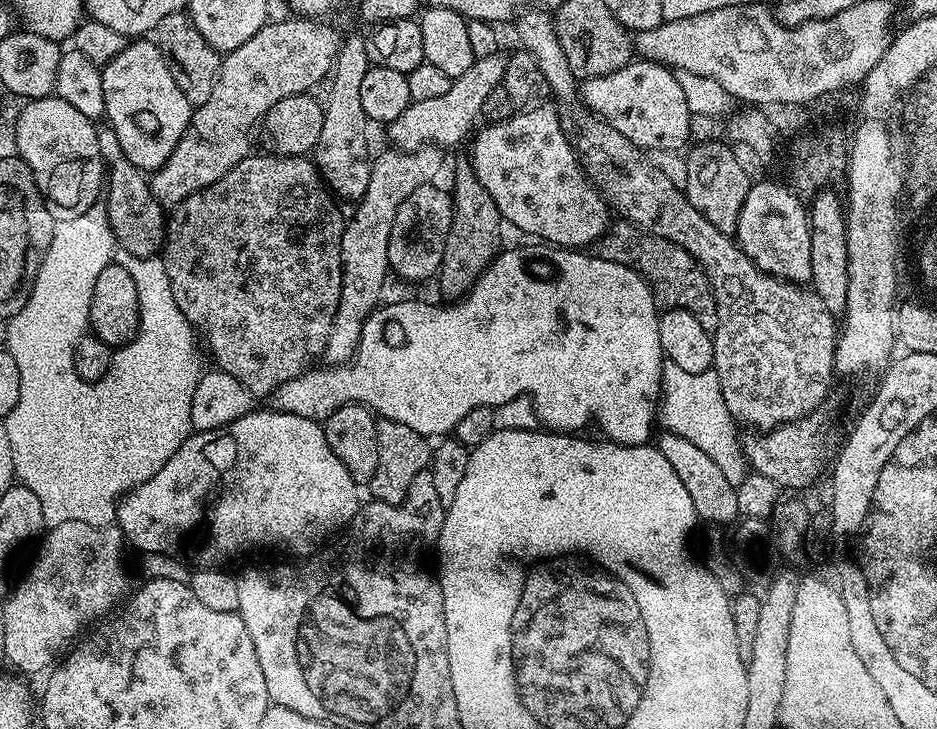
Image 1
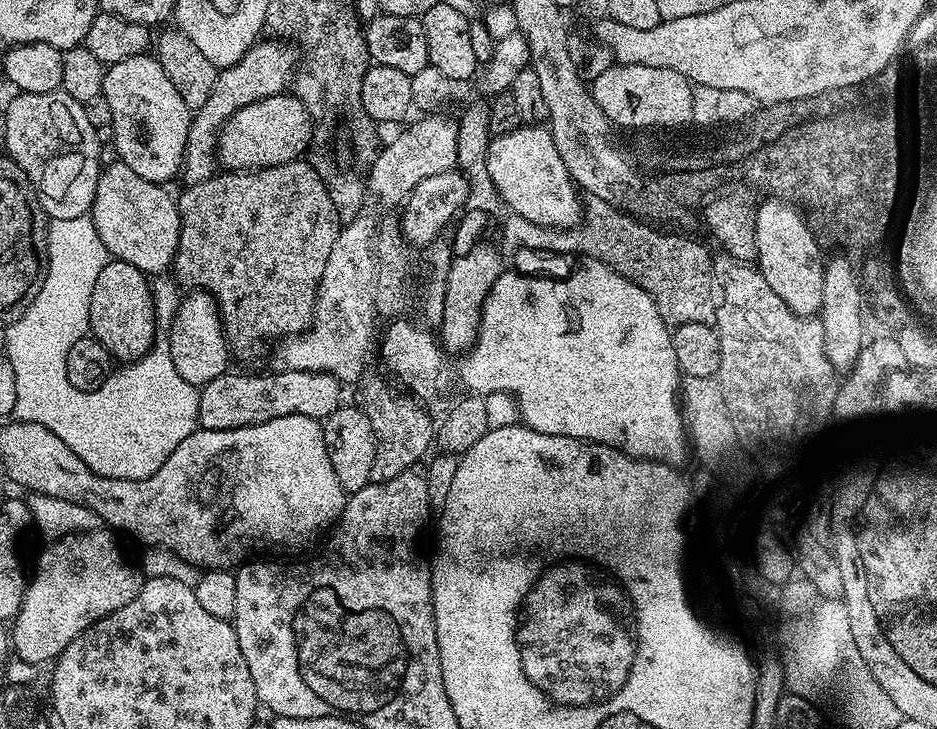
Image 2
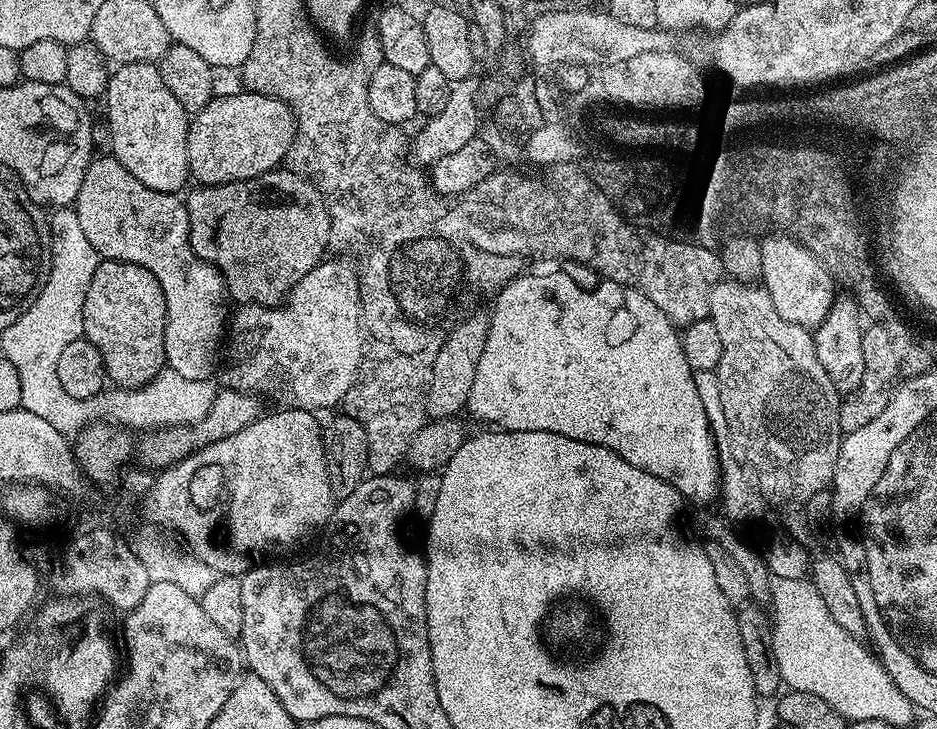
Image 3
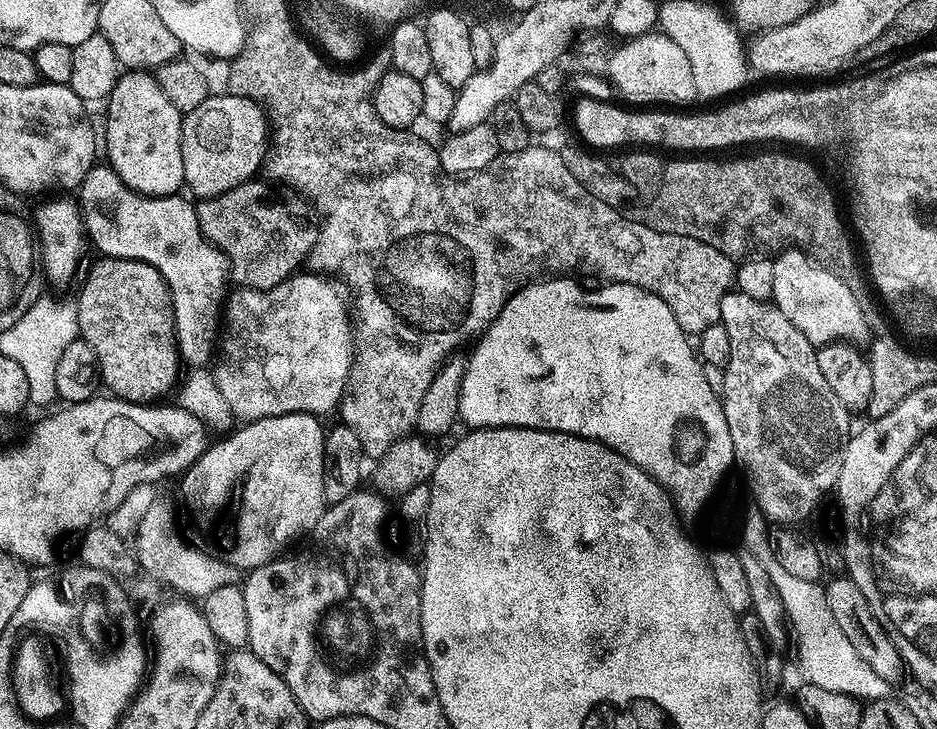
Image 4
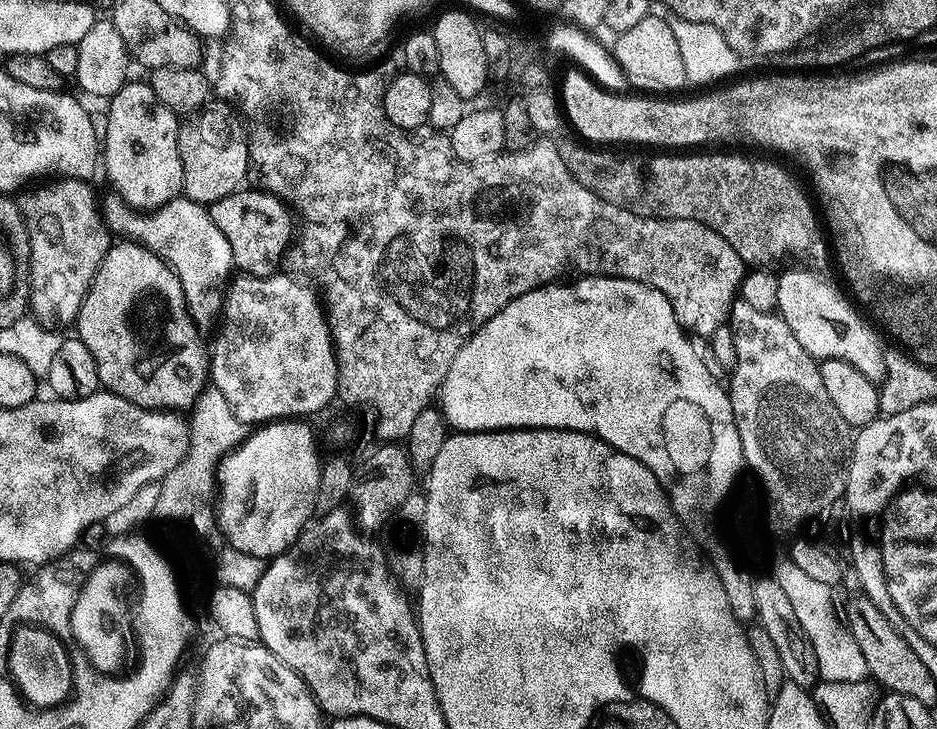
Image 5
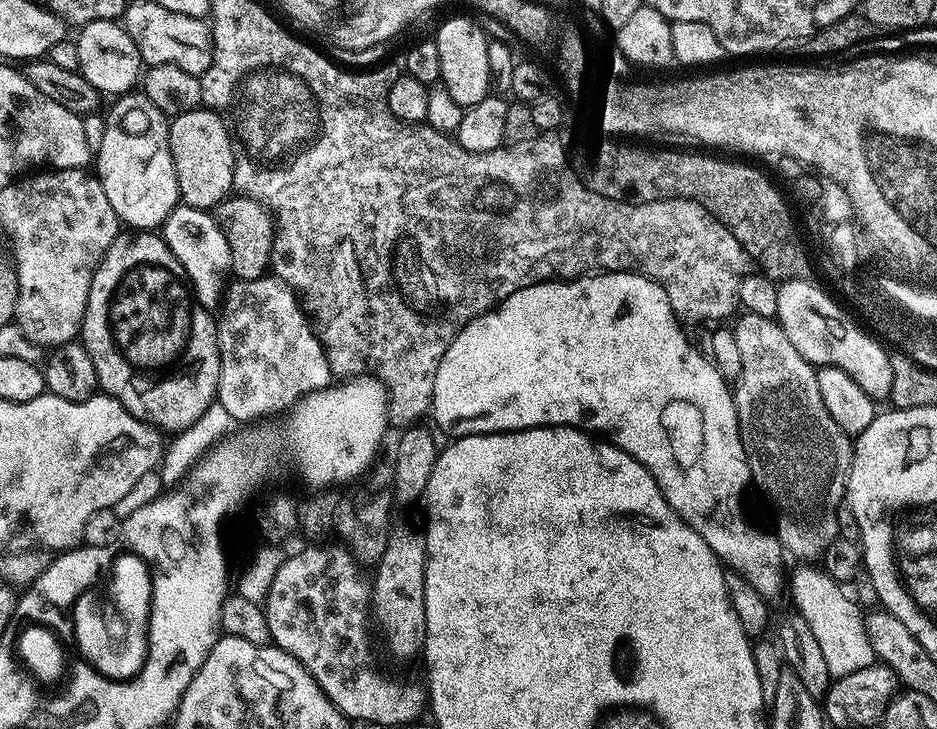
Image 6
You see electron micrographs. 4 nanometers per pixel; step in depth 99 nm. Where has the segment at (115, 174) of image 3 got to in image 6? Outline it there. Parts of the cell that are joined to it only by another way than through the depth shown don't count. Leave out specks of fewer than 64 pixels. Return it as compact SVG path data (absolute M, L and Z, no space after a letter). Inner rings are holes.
M179 204L164 221L162 235L171 252L183 266L197 303L209 310L217 309L224 292L222 276L224 272L227 273L231 264L229 244L221 228L217 226L215 217L205 209Z

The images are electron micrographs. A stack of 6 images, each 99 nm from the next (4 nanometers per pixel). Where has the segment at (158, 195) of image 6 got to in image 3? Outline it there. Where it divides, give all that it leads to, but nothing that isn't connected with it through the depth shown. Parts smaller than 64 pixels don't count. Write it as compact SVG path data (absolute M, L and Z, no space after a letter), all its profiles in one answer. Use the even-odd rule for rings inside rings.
M155 63L151 64L122 64L108 77L108 114L109 134L112 139L111 155L138 180L150 190L179 193L184 183L189 183L190 173L186 158L186 138L188 137L189 113L166 90L166 82L162 82L162 74Z

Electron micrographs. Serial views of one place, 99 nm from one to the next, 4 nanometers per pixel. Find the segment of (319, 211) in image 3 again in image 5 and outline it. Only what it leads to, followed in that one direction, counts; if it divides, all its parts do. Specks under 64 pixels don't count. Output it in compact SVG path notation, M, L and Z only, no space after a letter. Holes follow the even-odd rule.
M237 190L231 192L226 198L218 198L218 202L207 205L207 211L215 226L218 226L230 244L230 250L233 252L233 265L237 269L240 268L241 273L250 276L271 276L279 269L276 267L279 266L280 259L283 258L284 251L288 248L288 243L291 240L293 243L292 220L294 221L294 216L288 205L279 196L274 196L267 190L259 190L260 192L244 191Z

